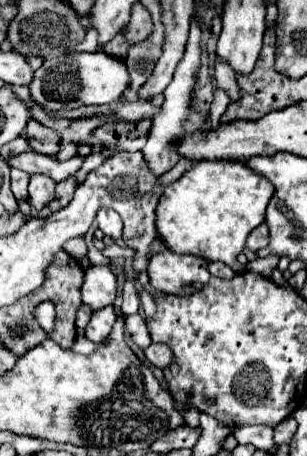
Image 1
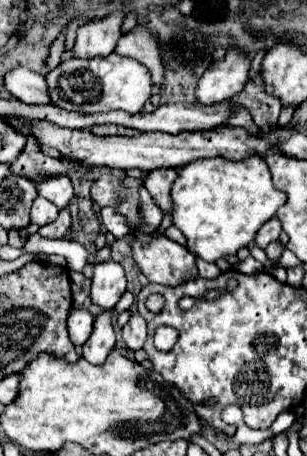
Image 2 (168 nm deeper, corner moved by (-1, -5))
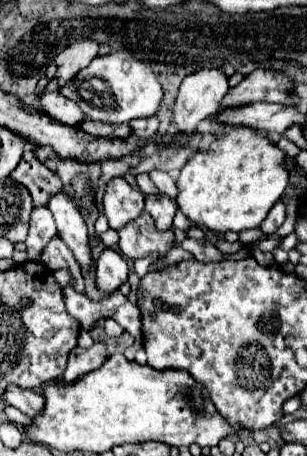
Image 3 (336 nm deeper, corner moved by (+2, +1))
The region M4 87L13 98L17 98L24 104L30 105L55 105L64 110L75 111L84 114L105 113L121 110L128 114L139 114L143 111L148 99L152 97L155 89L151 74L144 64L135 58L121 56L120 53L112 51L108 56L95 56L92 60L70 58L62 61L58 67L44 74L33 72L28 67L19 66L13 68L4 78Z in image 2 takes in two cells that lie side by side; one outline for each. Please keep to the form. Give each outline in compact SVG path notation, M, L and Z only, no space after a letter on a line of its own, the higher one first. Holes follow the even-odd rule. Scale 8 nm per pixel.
M112 51L108 56L95 56L92 60L72 57L62 61L51 72L44 72L44 77L53 105L84 114L118 110L139 114L156 88L144 64L135 58L121 56L116 51Z
M28 67L11 69L4 78L4 87L13 98L24 104L53 105L44 74L33 72Z

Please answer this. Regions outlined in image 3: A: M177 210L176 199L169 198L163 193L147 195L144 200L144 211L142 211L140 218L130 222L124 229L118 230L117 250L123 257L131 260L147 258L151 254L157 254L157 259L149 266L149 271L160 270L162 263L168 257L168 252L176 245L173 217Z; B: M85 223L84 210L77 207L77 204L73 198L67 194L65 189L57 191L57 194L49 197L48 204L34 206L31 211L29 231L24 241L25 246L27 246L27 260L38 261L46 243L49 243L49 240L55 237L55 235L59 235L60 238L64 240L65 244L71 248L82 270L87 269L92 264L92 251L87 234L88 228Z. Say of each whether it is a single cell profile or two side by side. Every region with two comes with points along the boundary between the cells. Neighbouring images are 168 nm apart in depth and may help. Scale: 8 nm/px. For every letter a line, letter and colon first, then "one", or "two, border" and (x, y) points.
A: two, border (143, 211), (147, 212), (161, 229), (170, 228), (173, 230)
B: two, border (46, 204), (47, 209), (52, 214), (58, 234)

